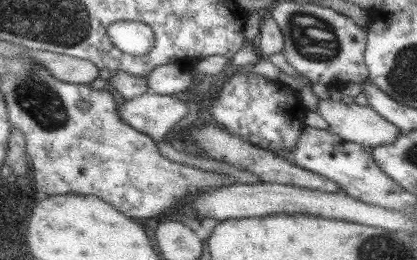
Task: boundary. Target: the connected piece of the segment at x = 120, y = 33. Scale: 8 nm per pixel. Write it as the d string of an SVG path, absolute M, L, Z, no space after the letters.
M117 21L108 26L109 43L123 53L145 56L153 50L154 30L141 21Z

